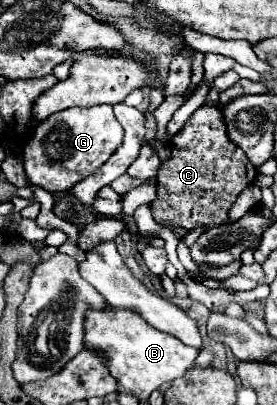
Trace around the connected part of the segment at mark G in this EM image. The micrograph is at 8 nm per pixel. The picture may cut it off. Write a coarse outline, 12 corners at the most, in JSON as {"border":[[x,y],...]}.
{"border":[[113,106],[49,116],[23,148],[31,184],[65,192],[105,164]]}

